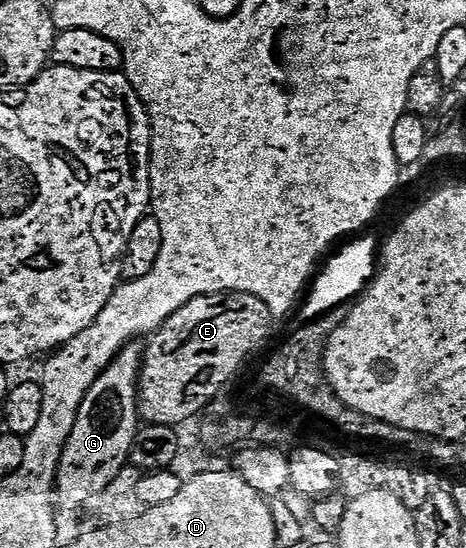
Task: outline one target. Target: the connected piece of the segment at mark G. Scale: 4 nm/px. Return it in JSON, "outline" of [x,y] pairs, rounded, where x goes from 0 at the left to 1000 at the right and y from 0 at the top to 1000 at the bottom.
{"outline":[[[294,628],[268,631],[178,723],[122,856],[118,894],[129,914],[133,909],[157,923],[174,923],[180,916],[195,914],[206,901],[223,903],[242,872],[266,859],[260,856],[270,856],[298,783],[298,699],[305,666],[305,633],[294,633]]]}

